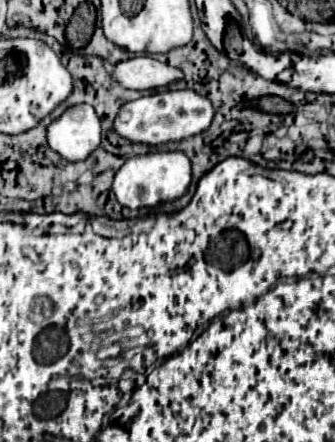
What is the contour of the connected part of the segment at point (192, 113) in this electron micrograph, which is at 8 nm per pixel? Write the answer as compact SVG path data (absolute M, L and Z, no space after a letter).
M167 90L167 92L153 92L149 96L125 102L115 118L115 132L131 142L143 142L149 146L157 146L163 142L175 142L189 136L195 136L209 128L213 120L213 106L211 102L197 94L195 90Z

